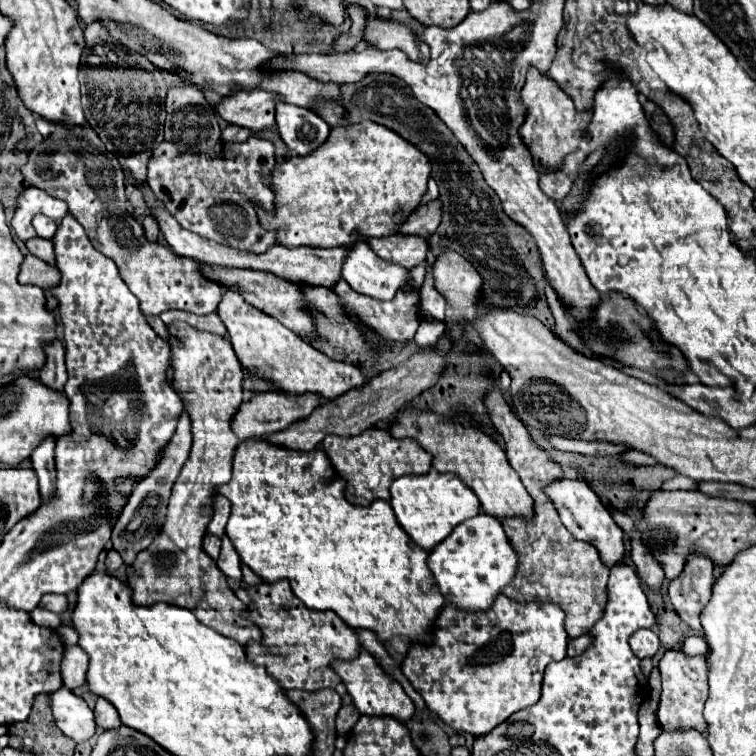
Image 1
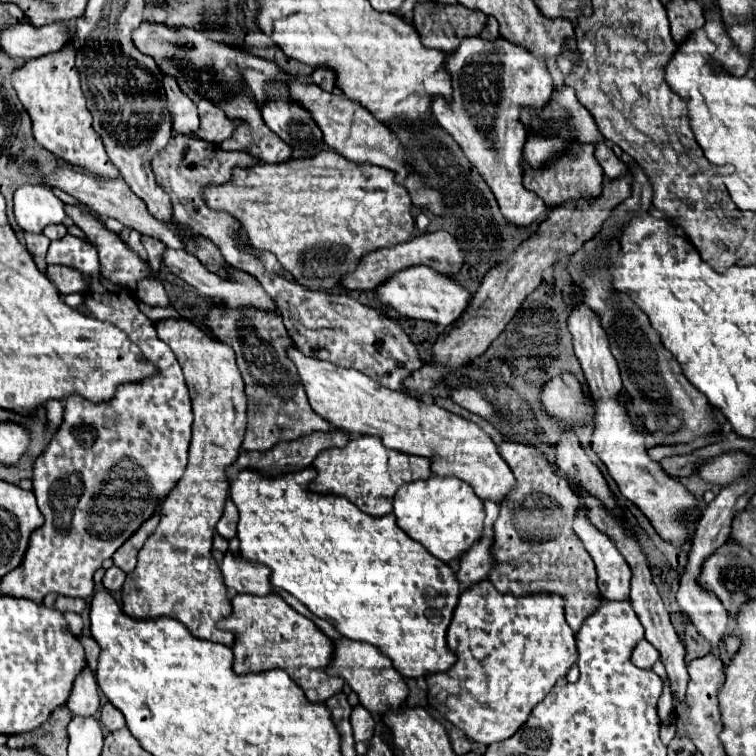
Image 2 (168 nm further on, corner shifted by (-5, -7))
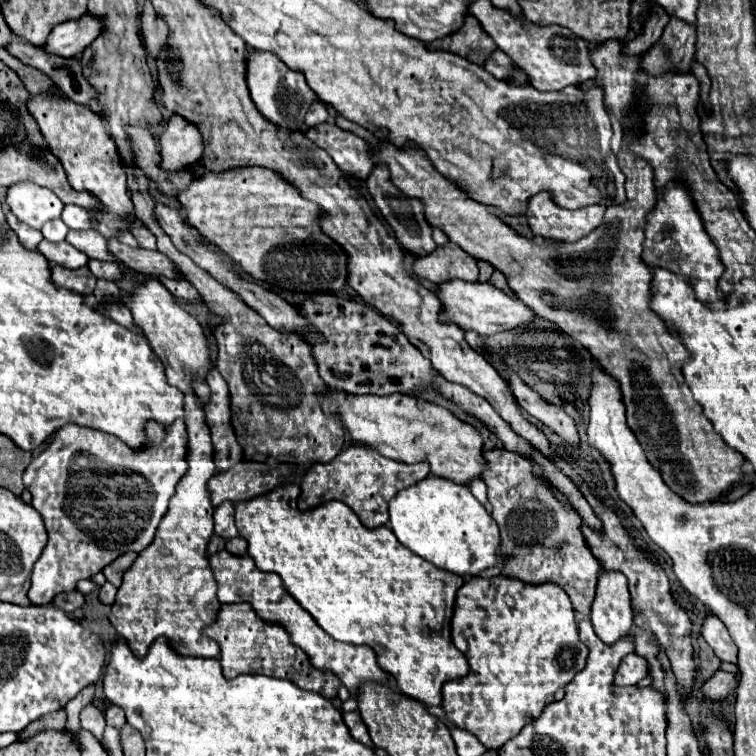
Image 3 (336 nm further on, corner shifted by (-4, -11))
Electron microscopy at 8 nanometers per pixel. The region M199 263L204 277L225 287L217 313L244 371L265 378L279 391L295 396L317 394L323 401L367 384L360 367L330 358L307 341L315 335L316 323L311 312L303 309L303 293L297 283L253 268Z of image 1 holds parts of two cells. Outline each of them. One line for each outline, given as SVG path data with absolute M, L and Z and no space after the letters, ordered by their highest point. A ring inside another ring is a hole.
M199 262L204 277L216 281L225 289L237 290L239 294L260 312L276 318L286 328L292 330L297 336L308 339L315 335L316 323L311 312L303 309L303 293L299 285L291 280L280 278L271 272L255 270L253 268L221 267L217 264Z
M225 289L217 313L244 371L265 378L267 382L275 384L279 391L295 396L317 394L323 401L332 401L367 384L360 367L320 352L307 339L297 336L276 318L252 307L237 290Z

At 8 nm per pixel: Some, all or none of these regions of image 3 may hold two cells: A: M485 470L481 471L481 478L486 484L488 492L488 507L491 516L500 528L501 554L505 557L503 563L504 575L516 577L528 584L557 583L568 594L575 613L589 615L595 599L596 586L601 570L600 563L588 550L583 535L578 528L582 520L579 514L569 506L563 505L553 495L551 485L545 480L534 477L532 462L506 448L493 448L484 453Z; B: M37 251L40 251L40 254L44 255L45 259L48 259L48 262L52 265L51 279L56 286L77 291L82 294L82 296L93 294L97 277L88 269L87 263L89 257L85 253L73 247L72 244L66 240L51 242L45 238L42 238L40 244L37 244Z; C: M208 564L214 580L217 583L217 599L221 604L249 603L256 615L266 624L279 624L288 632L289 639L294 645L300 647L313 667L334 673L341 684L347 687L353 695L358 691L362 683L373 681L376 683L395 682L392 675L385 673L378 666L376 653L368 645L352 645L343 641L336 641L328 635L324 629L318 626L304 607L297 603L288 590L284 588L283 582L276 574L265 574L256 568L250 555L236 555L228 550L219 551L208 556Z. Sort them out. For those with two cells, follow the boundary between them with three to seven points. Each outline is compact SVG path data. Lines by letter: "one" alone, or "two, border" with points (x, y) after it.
A: one
B: two, border (52, 265), (60, 264), (71, 268), (79, 265), (86, 266)
C: one

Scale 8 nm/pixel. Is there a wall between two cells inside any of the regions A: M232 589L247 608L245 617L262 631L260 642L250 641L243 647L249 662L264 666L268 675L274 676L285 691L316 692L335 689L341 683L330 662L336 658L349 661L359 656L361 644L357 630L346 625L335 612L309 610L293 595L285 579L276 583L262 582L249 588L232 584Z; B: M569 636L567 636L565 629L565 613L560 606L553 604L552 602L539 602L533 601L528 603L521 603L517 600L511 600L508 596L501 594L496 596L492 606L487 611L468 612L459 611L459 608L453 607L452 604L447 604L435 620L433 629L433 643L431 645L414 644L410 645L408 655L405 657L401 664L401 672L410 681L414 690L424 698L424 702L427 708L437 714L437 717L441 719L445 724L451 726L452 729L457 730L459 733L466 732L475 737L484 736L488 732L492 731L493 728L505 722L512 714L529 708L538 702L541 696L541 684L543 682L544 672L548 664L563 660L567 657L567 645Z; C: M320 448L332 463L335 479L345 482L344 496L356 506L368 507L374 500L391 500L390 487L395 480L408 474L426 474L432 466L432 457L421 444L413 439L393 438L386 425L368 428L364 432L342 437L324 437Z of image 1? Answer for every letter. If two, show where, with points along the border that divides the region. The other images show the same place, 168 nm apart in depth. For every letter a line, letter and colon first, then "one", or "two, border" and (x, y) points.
A: one
B: one
C: one

